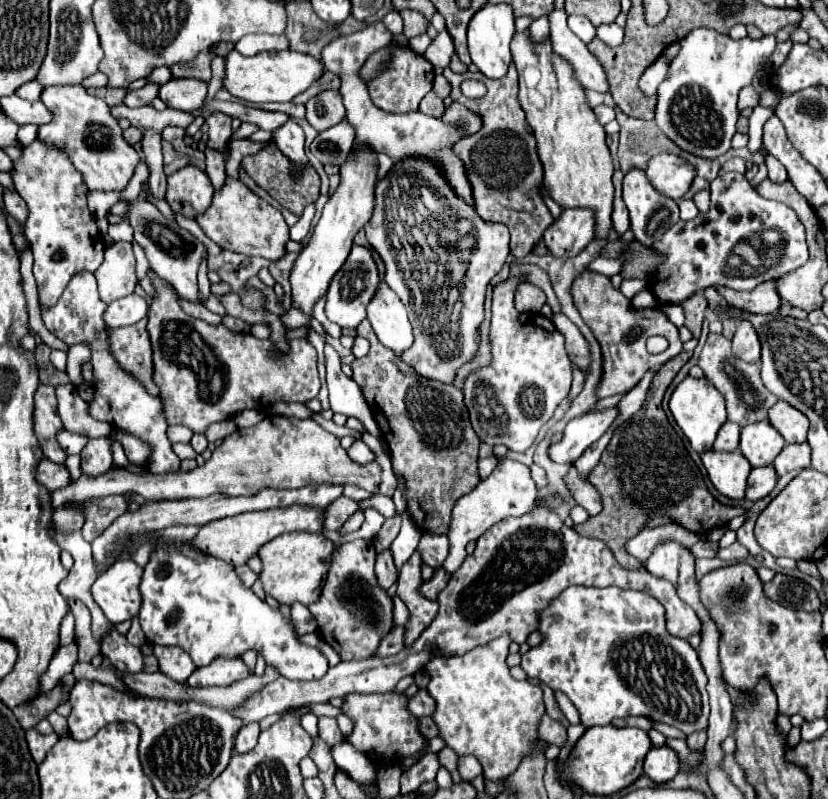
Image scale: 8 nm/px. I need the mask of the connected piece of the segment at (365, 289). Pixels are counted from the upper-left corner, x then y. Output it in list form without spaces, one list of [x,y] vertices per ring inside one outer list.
[[[354,245],[350,251],[350,259],[346,261],[346,267],[342,267],[342,271],[338,271],[338,275],[334,275],[330,283],[330,291],[326,295],[326,317],[342,327],[358,327],[366,319],[366,305],[374,297],[378,281],[378,269],[370,251],[360,245]]]

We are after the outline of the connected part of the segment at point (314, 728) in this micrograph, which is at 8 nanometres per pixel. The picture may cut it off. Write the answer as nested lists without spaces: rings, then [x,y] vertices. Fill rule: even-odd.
[[[307,713],[301,717],[301,726],[310,734],[318,736],[318,718],[313,713]]]

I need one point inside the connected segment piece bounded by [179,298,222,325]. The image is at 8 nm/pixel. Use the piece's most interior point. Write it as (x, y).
(195, 310)

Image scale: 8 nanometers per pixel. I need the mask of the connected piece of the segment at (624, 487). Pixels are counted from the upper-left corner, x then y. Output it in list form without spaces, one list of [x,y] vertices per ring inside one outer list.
[[[682,351],[660,367],[642,409],[614,431],[614,437],[602,453],[600,463],[588,473],[588,481],[598,489],[604,507],[596,517],[590,517],[582,525],[574,525],[574,531],[606,541],[624,569],[644,567],[642,561],[626,551],[624,541],[636,537],[654,517],[670,517],[690,533],[706,535],[710,529],[724,527],[736,515],[746,513],[744,507],[728,507],[712,497],[700,475],[700,469],[688,455],[682,439],[668,423],[668,417],[662,409],[662,397],[668,385],[688,359],[690,353]]]

